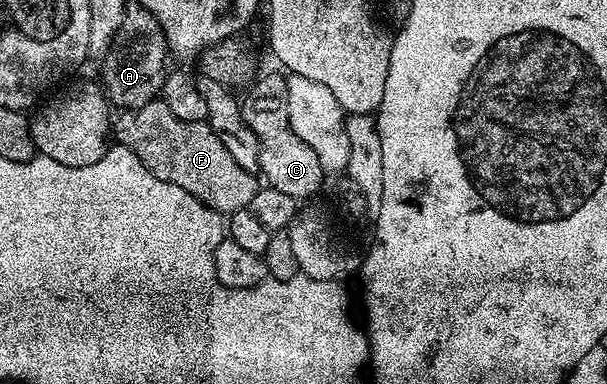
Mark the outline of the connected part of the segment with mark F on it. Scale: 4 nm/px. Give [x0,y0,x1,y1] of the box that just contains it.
[115,98,258,214]

